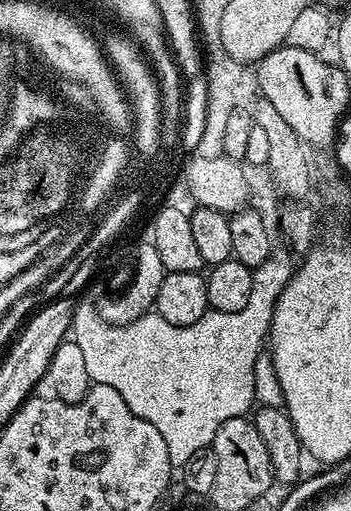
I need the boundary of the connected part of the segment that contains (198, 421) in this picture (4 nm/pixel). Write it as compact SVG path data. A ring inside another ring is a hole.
M274 245L269 258L263 260L263 264L252 267L251 296L240 312L208 309L190 326L167 324L167 320L163 320L163 316L156 312L144 314L142 318L134 318L131 322L114 324L102 317L93 306L81 304L76 307L71 338L83 352L90 383L107 384L107 388L115 388L115 392L123 396L127 408L131 408L135 416L147 420L147 424L155 424L155 429L163 435L163 441L167 444L167 456L171 456L174 468L184 468L187 460L195 456L195 452L210 449L215 432L219 432L227 420L246 417L254 409L257 353L261 345L266 345L273 319L273 306L293 275L295 258L293 262L292 256L284 245Z

